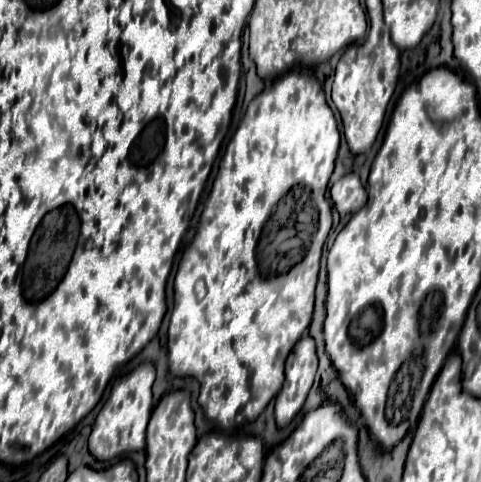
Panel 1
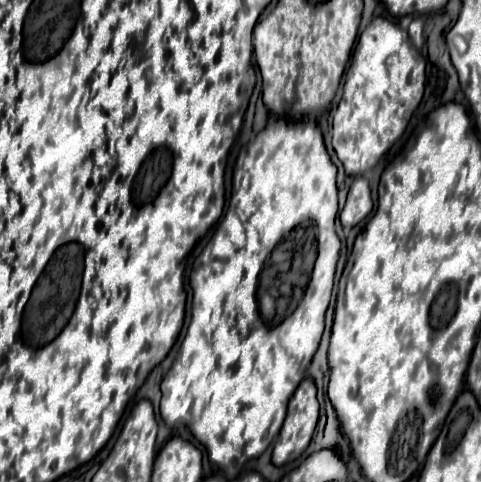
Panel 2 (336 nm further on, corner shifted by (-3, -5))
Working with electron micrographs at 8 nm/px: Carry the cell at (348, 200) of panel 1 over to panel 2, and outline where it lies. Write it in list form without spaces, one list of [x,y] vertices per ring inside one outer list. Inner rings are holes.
[[[356,176],[348,190],[346,204],[340,212],[340,222],[344,232],[348,232],[358,222],[362,222],[370,212],[372,212],[372,196],[368,188],[368,180],[364,176]]]

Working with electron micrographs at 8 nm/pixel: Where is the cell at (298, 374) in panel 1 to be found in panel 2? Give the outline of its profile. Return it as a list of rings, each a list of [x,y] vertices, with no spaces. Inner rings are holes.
[[[304,378],[288,404],[288,414],[272,450],[272,462],[282,466],[296,460],[308,446],[318,424],[318,400],[314,378]]]

